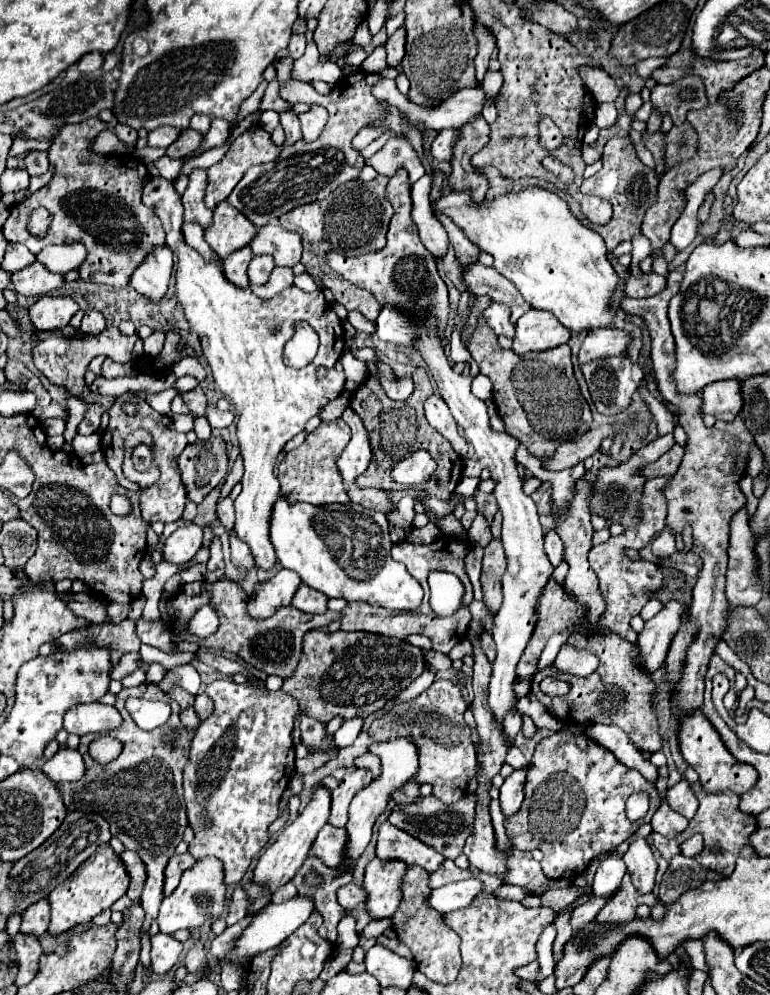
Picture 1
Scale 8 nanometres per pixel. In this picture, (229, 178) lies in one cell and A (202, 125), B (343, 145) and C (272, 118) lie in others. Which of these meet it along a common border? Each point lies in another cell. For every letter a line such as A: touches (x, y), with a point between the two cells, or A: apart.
A: apart
B: touches (250, 168)
C: touches (264, 129)

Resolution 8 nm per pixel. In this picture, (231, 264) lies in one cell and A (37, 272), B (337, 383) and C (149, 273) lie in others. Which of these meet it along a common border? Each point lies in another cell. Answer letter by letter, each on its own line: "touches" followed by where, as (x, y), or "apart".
A: apart
B: touches (231, 281)
C: apart

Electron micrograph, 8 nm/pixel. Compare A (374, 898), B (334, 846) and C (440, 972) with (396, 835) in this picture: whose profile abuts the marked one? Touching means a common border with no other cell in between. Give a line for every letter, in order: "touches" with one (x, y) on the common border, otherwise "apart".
A: touches (392, 860)
B: apart
C: touches (419, 866)

